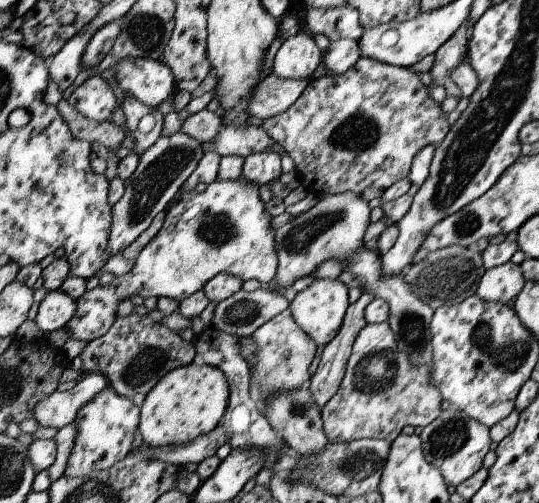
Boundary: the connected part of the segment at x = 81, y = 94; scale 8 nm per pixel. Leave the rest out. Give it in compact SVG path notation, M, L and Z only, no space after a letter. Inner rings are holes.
M99 75L78 85L67 100L76 111L96 121L111 121L110 116L116 108L116 96L112 87Z

